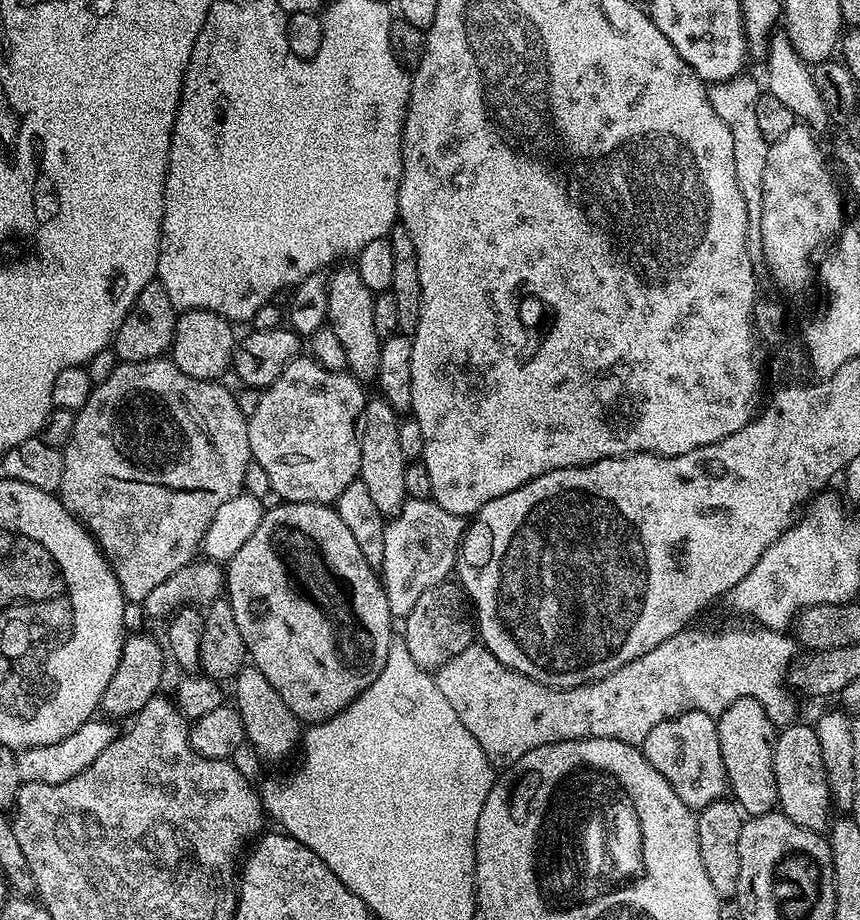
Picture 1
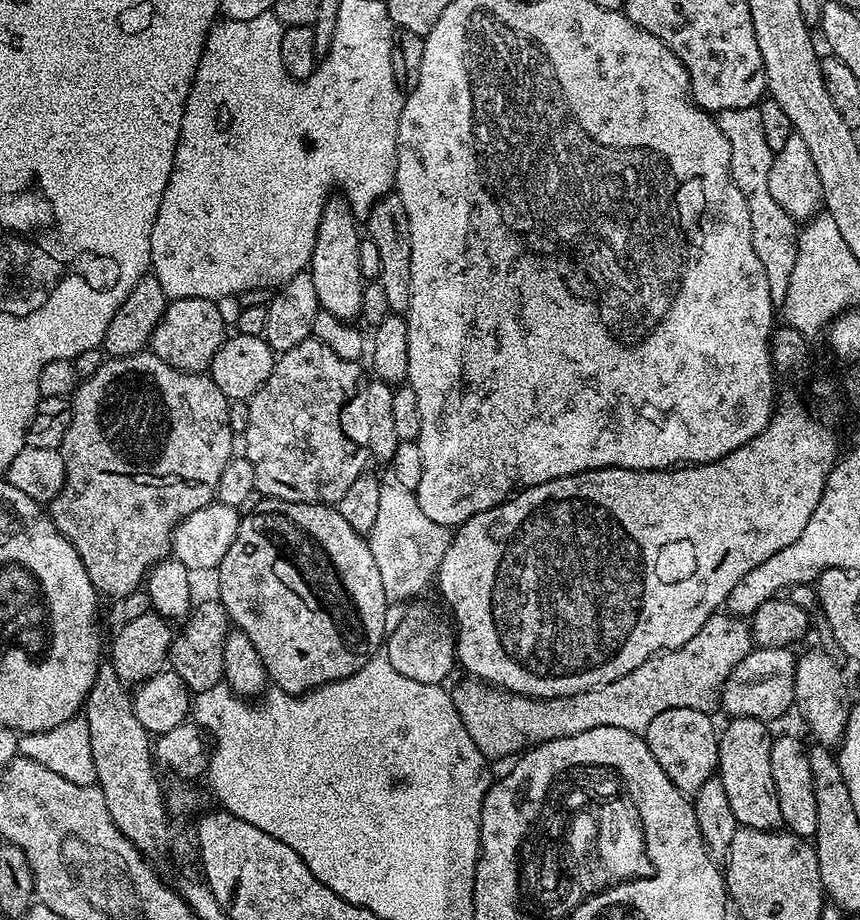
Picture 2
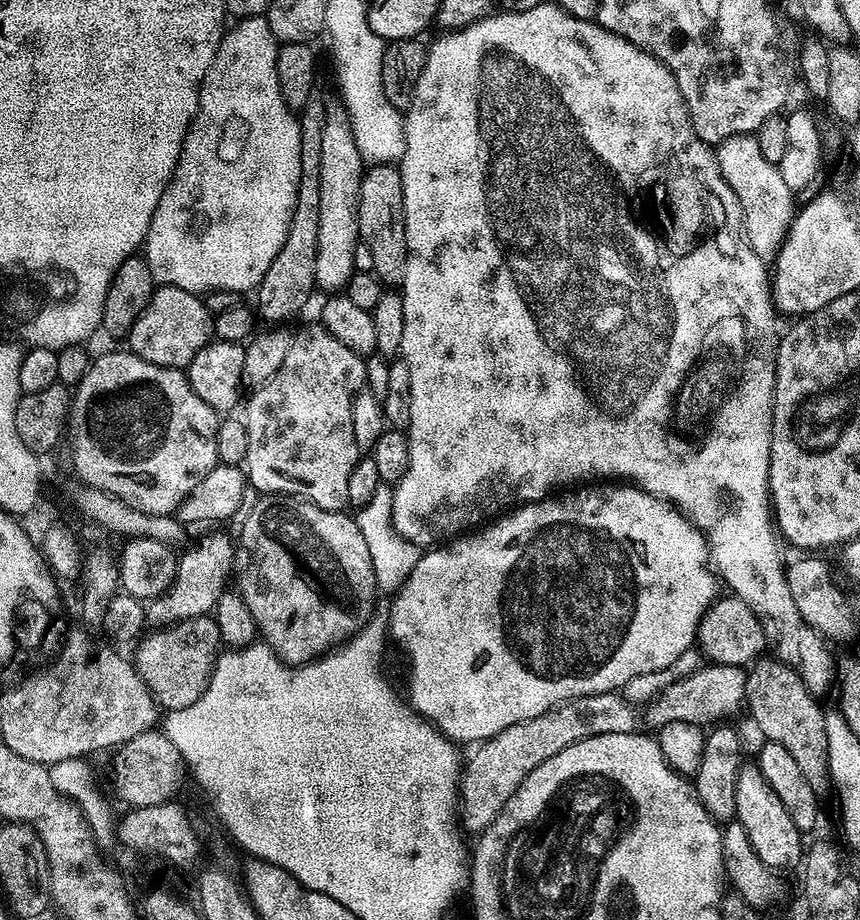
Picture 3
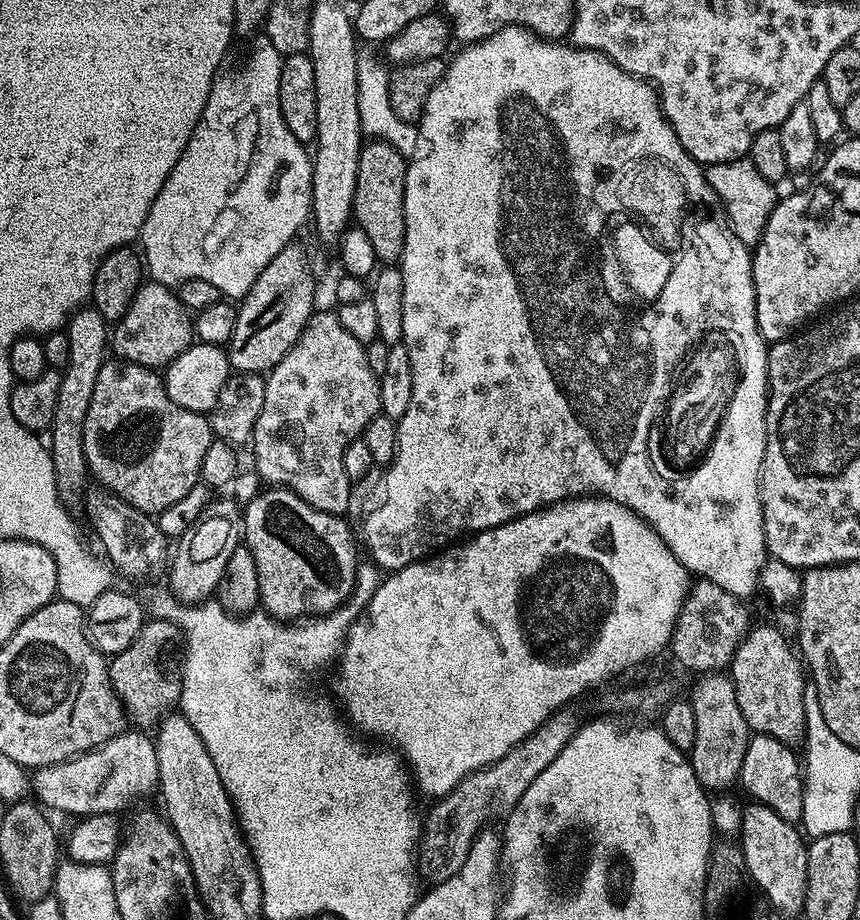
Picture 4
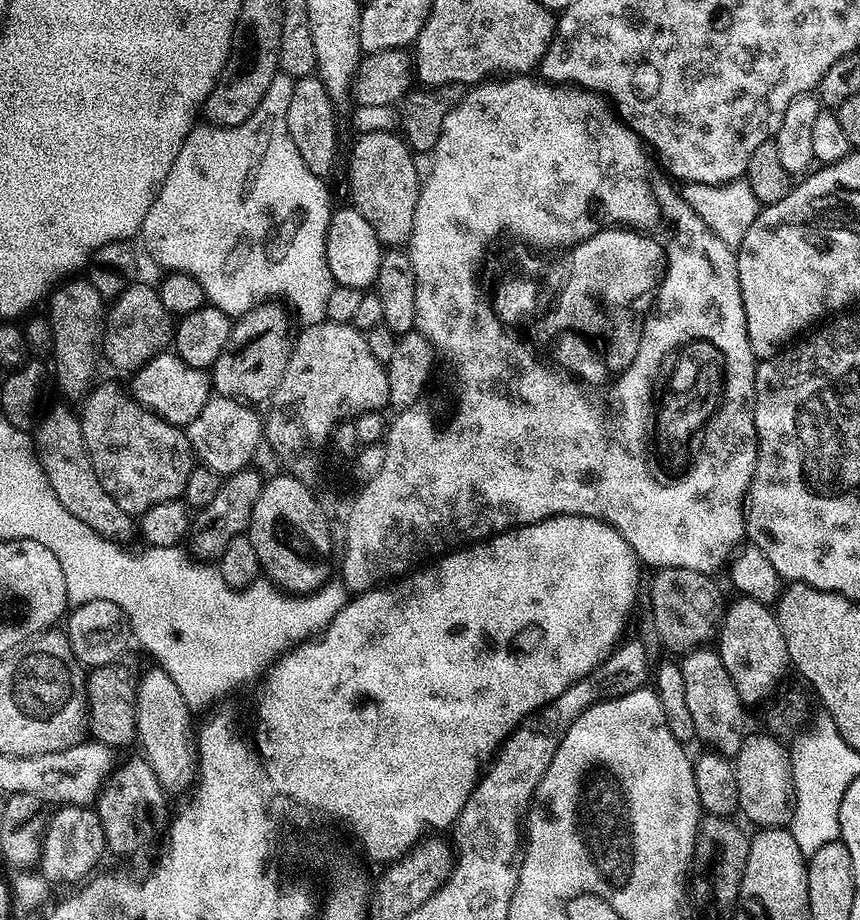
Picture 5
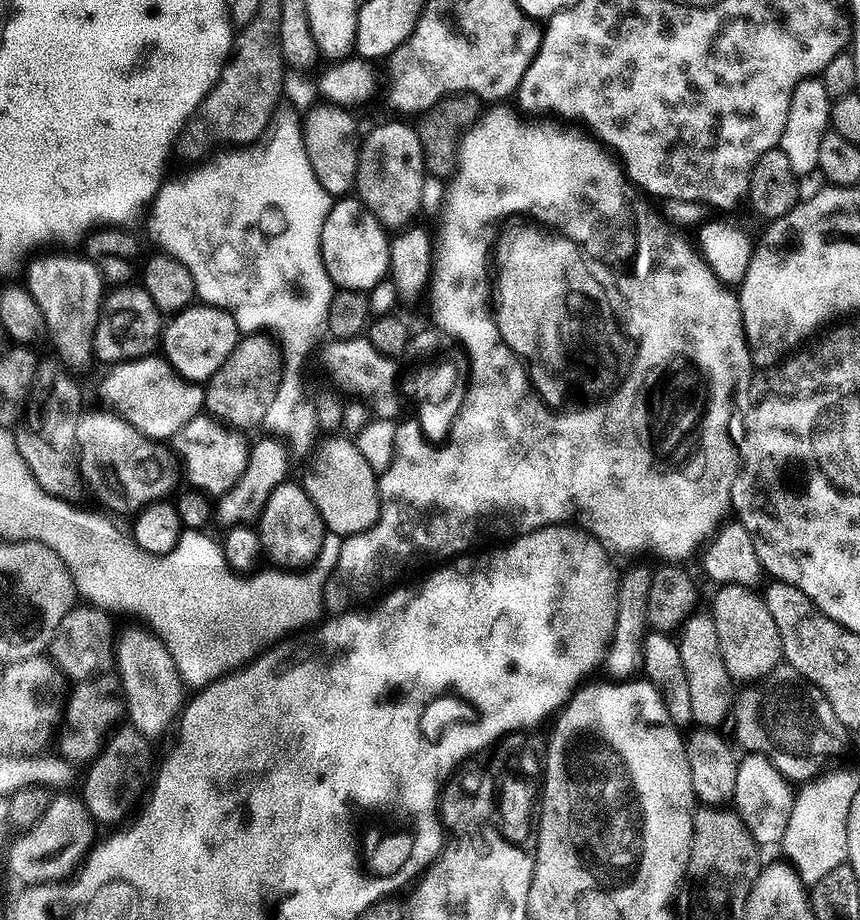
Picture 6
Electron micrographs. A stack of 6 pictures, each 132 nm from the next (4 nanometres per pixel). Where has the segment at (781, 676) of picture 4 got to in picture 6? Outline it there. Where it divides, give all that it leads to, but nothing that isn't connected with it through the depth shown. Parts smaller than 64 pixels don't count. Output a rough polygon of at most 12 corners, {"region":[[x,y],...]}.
{"region":[[725,584],[710,615],[733,681],[773,675],[778,626],[753,589]]}

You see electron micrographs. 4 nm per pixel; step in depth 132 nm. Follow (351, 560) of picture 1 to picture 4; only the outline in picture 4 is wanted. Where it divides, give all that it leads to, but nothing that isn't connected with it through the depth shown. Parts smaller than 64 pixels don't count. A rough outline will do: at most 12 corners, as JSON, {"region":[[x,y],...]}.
{"region":[[288,488],[242,512],[263,611],[300,622],[348,603],[349,521]]}

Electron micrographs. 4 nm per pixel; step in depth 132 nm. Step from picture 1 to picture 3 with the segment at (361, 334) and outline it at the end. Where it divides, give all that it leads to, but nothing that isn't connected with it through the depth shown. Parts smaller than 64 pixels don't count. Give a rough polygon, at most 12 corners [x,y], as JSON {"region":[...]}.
{"region":[[343,103],[322,130],[316,288],[347,289],[366,165]]}

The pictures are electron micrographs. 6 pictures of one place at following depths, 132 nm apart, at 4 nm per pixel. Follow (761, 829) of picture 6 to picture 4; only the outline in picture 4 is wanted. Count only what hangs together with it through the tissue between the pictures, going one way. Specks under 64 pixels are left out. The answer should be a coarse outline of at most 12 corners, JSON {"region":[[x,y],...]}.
{"region":[[753,735],[739,787],[778,818],[802,821],[802,760]]}

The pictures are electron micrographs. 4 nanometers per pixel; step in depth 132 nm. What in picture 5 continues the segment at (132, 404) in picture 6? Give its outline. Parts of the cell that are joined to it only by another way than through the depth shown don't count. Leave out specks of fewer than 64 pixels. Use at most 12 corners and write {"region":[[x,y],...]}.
{"region":[[168,350],[131,380],[135,399],[187,426],[214,392],[209,373]]}

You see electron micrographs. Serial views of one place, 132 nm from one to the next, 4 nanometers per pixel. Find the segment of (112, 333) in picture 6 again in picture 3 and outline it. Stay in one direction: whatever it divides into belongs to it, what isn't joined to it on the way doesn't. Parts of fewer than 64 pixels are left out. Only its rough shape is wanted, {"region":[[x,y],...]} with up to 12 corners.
{"region":[[162,284],[128,331],[126,348],[184,370],[213,343],[197,293]]}

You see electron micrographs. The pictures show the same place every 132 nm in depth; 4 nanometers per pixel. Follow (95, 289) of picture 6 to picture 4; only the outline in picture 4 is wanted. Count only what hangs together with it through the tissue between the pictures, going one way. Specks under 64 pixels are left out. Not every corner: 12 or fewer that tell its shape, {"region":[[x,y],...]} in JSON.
{"region":[[85,306],[66,331],[50,429],[65,508],[86,500],[86,410],[105,364],[110,324]]}

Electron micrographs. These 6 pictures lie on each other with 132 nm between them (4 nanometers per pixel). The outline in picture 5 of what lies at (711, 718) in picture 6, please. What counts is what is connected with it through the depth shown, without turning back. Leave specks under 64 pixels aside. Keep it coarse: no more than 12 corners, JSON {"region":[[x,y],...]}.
{"region":[[719,651],[679,661],[696,740],[736,757],[746,706]]}

